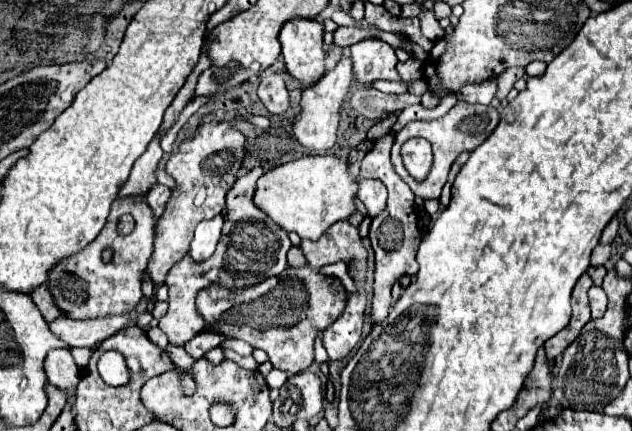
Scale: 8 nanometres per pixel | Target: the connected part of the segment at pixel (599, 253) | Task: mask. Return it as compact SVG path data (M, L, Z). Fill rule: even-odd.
M605 244L605 246L597 246L591 254L591 264L593 266L603 266L607 260L609 260L609 254L611 254L611 246Z

